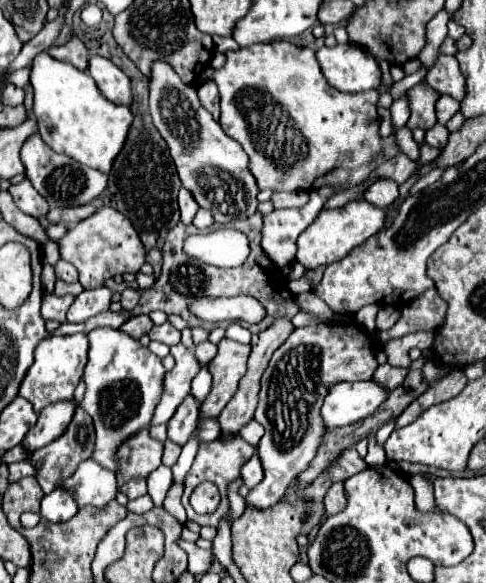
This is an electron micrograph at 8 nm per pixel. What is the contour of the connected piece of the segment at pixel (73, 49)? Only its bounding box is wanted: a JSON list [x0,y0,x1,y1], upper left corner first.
[48,36,88,72]

